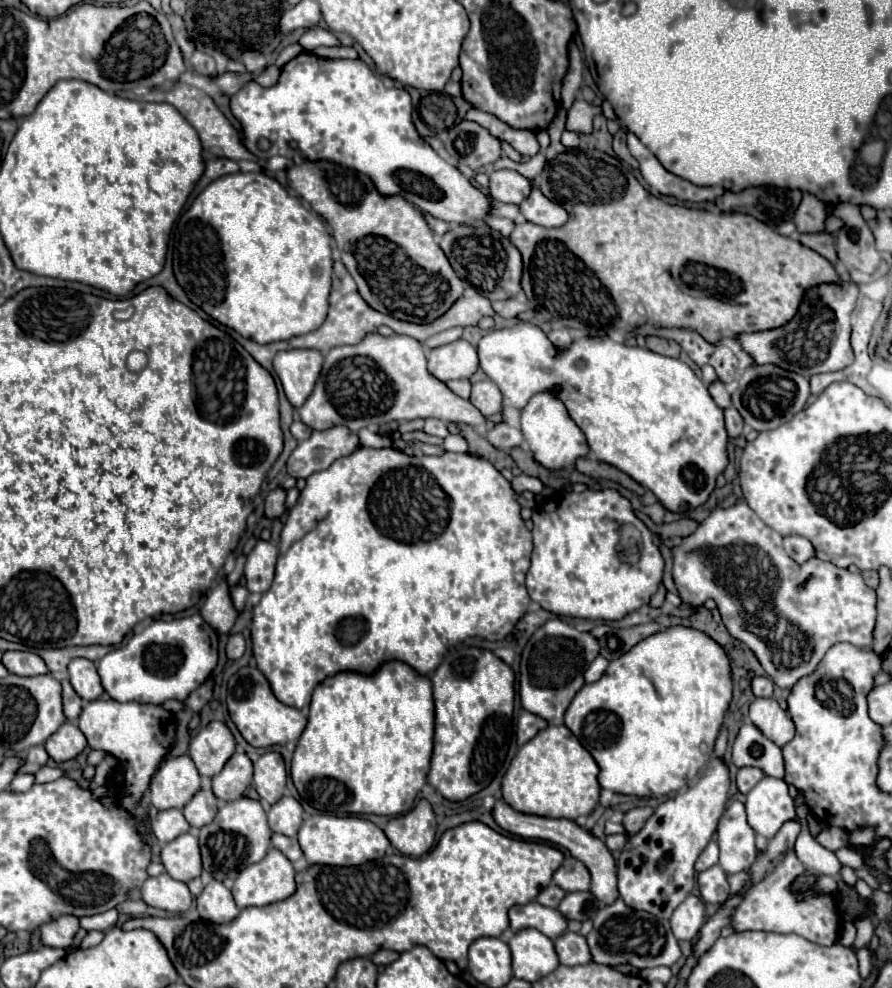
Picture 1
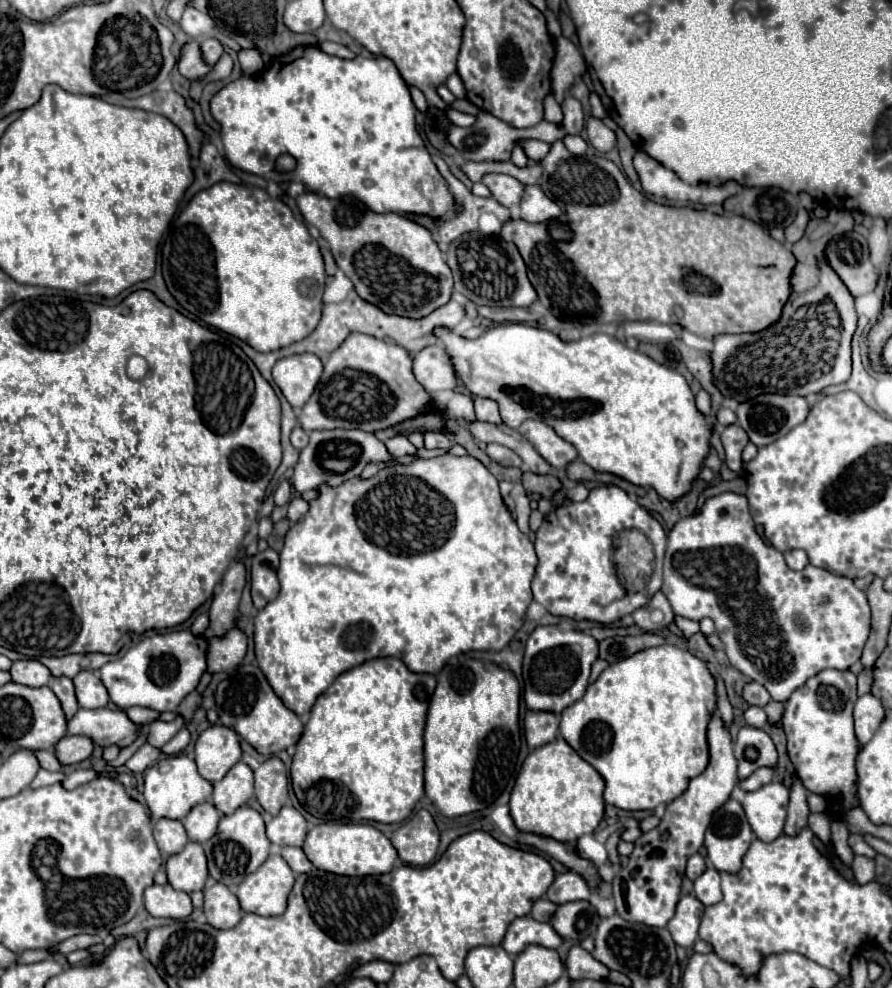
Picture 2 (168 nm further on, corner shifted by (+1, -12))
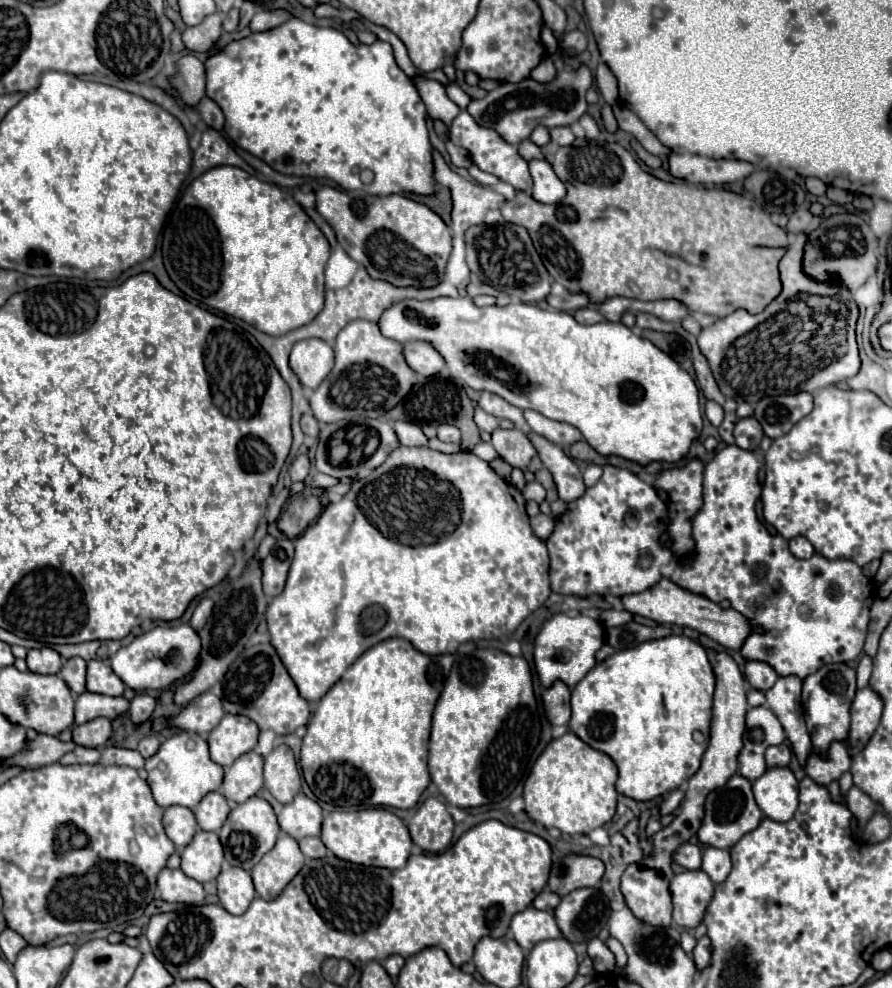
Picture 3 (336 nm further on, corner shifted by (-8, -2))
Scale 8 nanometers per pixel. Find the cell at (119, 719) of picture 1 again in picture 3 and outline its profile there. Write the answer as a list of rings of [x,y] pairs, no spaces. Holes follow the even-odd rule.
[[[82,692],[76,698],[76,724],[84,724],[90,722],[98,716],[106,716],[106,718],[116,718],[120,714],[124,714],[128,710],[128,700],[126,698],[112,698],[112,696],[104,696],[104,694],[94,694],[94,692]]]

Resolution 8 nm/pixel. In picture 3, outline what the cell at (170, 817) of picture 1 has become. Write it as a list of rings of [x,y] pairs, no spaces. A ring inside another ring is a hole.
[[[170,806],[166,812],[164,812],[164,830],[166,830],[166,836],[174,842],[174,846],[178,850],[182,850],[184,846],[190,844],[192,836],[196,834],[196,818],[194,818],[194,812],[190,808],[184,808],[184,806]]]

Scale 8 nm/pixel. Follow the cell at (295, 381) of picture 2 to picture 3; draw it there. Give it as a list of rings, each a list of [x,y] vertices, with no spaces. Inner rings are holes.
[[[308,338],[298,342],[290,354],[290,366],[300,378],[302,386],[318,388],[334,366],[332,346],[320,338]]]

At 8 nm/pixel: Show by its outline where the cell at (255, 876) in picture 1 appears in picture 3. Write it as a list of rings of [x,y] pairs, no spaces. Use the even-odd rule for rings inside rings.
[[[282,834],[276,846],[264,854],[250,872],[258,896],[264,900],[276,898],[284,890],[284,884],[288,884],[288,880],[292,880],[302,866],[304,854],[298,842],[292,836]]]

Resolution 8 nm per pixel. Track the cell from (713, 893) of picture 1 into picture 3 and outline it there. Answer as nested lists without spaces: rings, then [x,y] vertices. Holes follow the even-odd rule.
[[[708,846],[706,852],[702,854],[702,870],[710,876],[712,882],[718,884],[720,880],[726,880],[730,868],[732,868],[732,864],[730,864],[730,852],[728,850]]]

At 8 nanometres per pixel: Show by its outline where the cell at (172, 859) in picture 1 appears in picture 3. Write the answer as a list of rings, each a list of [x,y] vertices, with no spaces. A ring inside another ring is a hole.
[[[198,830],[194,840],[182,852],[182,872],[198,882],[210,882],[220,874],[224,848],[216,832]]]

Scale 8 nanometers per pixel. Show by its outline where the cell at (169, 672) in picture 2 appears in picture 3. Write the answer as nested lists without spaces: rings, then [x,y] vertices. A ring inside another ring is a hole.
[[[190,624],[180,626],[156,626],[154,630],[136,636],[128,646],[122,646],[112,658],[112,670],[124,680],[124,684],[132,690],[160,690],[180,680],[196,668],[196,656],[200,652],[200,638],[192,630]]]

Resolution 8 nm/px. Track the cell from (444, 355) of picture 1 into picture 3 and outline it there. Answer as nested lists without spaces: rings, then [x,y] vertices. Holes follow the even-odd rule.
[[[408,342],[402,348],[406,364],[418,374],[418,376],[434,376],[444,368],[444,358],[424,342]]]

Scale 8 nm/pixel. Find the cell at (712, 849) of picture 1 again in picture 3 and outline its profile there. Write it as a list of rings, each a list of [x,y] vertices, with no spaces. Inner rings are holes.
[[[682,844],[674,850],[672,854],[672,860],[680,866],[684,866],[686,870],[698,870],[700,864],[702,864],[702,854],[700,854],[700,848],[696,844]]]

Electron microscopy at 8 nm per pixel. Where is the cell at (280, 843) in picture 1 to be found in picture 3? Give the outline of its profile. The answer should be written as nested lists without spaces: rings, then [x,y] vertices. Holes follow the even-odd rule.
[[[304,838],[298,844],[300,844],[300,850],[304,852],[304,856],[308,856],[308,858],[324,858],[328,854],[328,848],[324,846],[324,842],[320,838]]]

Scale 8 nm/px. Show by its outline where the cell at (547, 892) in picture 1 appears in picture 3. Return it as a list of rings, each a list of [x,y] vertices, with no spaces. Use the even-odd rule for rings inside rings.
[[[544,888],[536,898],[534,898],[534,908],[538,910],[554,910],[556,904],[560,902],[560,896],[556,896],[554,892],[548,892],[548,888]]]

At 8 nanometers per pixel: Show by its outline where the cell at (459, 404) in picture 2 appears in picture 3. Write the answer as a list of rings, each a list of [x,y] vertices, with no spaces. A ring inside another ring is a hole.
[[[476,406],[476,416],[474,416],[474,422],[478,424],[480,430],[486,430],[486,432],[494,432],[498,428],[498,420],[494,416],[490,416],[488,412],[484,412],[480,406]]]

